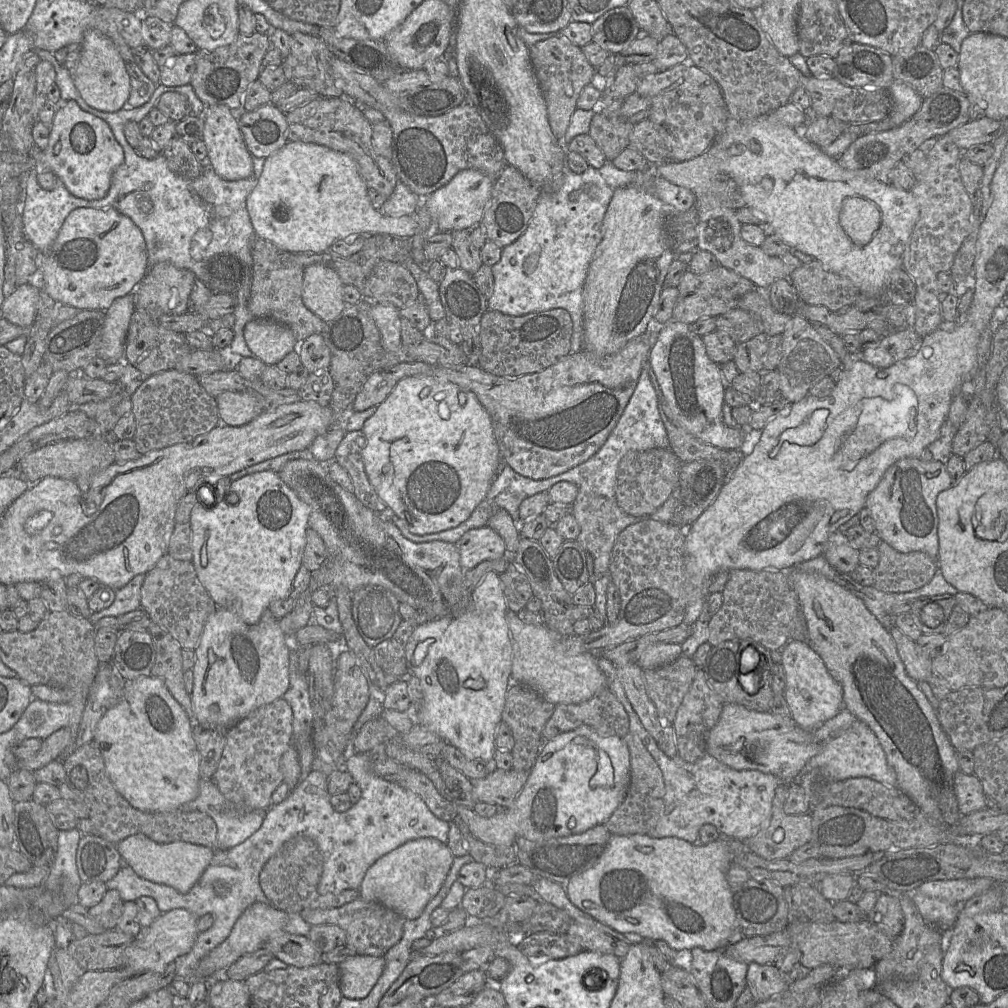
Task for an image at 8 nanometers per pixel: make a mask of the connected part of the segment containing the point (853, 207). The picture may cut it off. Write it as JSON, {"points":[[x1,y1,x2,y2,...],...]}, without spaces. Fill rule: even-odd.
{"points":[[848,197,842,202,840,224,856,245,869,243,880,226,881,217,875,206,863,197]]}

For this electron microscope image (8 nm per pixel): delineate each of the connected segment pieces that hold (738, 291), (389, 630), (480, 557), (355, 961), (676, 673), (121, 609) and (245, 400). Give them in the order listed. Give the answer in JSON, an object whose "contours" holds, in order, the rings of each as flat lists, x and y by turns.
{"contours":[[[721,265,703,274,687,270,677,286,679,293,672,320,691,325,704,317,718,317,736,307,739,299,755,287,747,278]],[[362,586,351,593,352,617,368,646,374,648,394,635,403,620,399,603,391,591,381,586]],[[488,525,466,531,456,543,460,565,470,570,483,561,504,557,505,543,502,537]],[[353,955,339,963,340,989,344,997,363,999,373,989,385,967,384,957]],[[681,655,675,661,644,670,646,689,659,715,674,725,678,708,695,678,697,666]],[[139,574,124,587,115,590,115,600,111,606,98,613,92,613,88,620,94,624,104,617,118,617,138,610,141,606,141,587,145,575]],[[225,391,216,397,220,424,243,426,263,411,260,399,252,392]]]}

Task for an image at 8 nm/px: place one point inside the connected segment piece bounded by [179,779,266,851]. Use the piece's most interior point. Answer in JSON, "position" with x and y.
{"position":[233,826]}

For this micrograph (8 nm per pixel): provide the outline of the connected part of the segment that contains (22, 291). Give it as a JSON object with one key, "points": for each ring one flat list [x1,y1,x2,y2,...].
{"points":[[31,283,18,286,4,300,2,317,13,324,30,327,36,318,39,297,39,289]]}

